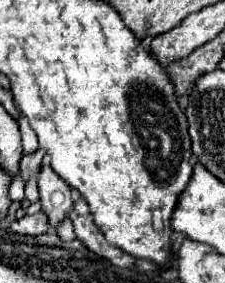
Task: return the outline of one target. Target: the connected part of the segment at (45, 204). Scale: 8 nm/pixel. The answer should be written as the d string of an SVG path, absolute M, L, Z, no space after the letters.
M46 159L42 163L40 175L38 175L38 187L40 187L42 211L48 215L50 231L54 233L58 229L58 225L66 219L68 209L72 209L70 185L54 173L54 169L50 167L50 163Z

